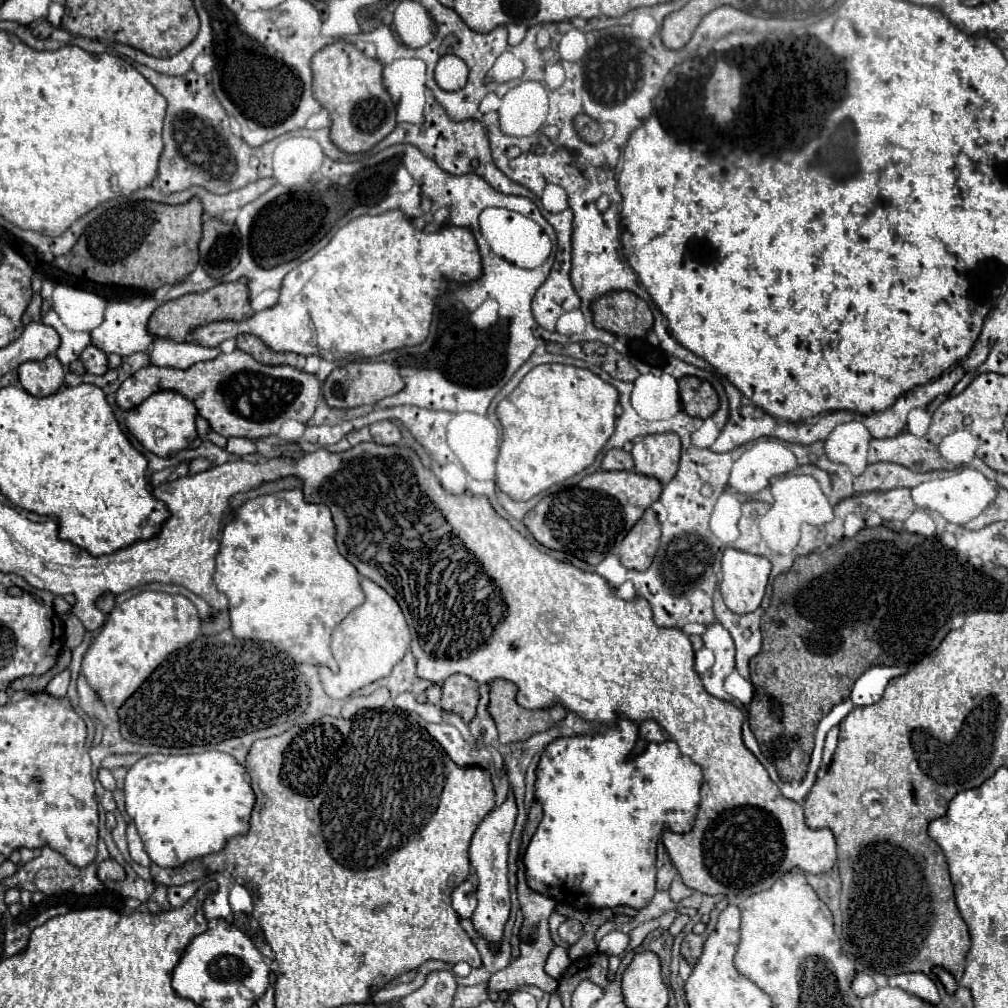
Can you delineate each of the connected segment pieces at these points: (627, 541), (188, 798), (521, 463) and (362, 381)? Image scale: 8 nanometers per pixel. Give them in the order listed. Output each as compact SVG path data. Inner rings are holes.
M647 509L645 515L635 523L635 527L627 533L627 537L619 543L619 557L627 569L645 571L659 547L661 525L657 521L657 513Z
M197 745L197 747L165 747L167 749L167 755L147 755L143 757L141 761L137 761L127 777L125 777L125 803L127 803L127 813L129 817L133 819L135 827L137 827L137 833L139 837L143 839L143 845L145 845L145 851L149 853L151 861L157 863L159 867L179 867L183 865L185 861L189 859L195 859L195 857L203 857L203 855L209 855L209 853L215 853L219 849L223 849L223 845L227 843L227 839L235 837L235 835L241 835L249 829L249 815L251 815L251 809L255 805L255 795L251 791L251 785L249 781L245 779L245 767L237 765L235 759L227 753L219 753L219 751L207 751L207 753L199 753L203 749L199 749L203 745Z
M559 363L537 365L523 377L517 389L497 405L497 417L503 425L503 443L497 457L497 487L515 501L529 501L551 485L587 469L615 431L617 401L617 389L589 369Z
M355 361L343 367L337 367L327 379L323 387L323 395L329 407L335 409L351 409L359 405L373 405L389 395L395 395L405 389L405 381L399 375L399 367L385 361Z

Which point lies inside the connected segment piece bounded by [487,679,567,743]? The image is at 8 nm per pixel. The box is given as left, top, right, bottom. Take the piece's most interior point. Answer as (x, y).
(514, 723)

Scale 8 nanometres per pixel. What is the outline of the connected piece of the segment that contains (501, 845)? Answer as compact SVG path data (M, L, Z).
M509 793L509 799L495 811L491 811L481 825L477 827L473 839L471 839L471 849L469 849L469 859L471 865L479 877L477 885L477 909L471 917L473 927L481 939L487 939L493 951L501 947L503 941L503 927L509 919L509 883L507 883L507 853L509 853L509 839L511 831L515 825L517 817L517 807L513 801L513 795Z

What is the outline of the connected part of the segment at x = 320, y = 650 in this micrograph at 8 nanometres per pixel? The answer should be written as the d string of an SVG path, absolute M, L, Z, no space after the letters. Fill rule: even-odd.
M293 489L293 491L279 491L279 493L275 493L275 495L261 495L261 497L255 497L255 499L249 499L243 507L239 507L239 511L237 511L237 519L233 519L233 523L227 523L223 526L222 533L219 536L219 553L217 553L217 567L215 567L215 577L213 577L213 581L215 581L215 587L221 591L221 593L225 593L227 595L228 607L226 610L229 613L229 629L225 629L225 631L231 631L235 637L239 637L239 639L257 639L257 641L269 641L269 643L273 643L279 651L283 651L283 653L287 653L295 663L311 663L311 665L327 665L327 667L331 667L331 669L335 669L335 661L333 661L333 655L331 655L331 631L353 611L353 609L357 609L363 601L365 601L365 597L363 597L363 591L361 591L361 585L359 585L359 573L357 573L357 569L345 559L345 557L341 557L339 555L339 551L337 551L337 545L335 545L335 523L333 523L333 519L331 519L331 513L329 513L329 509L325 507L325 505L309 505L309 503L305 503L303 501L303 493L301 493L301 489Z

